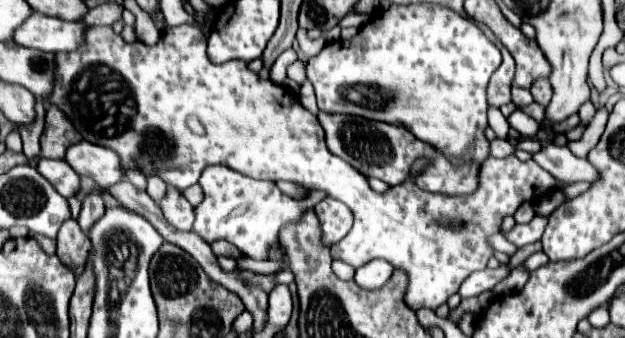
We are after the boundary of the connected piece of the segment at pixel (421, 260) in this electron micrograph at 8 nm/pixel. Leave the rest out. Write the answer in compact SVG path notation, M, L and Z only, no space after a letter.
M190 24L164 30L154 46L146 46L140 40L126 44L110 26L90 26L84 32L82 46L66 54L56 52L54 62L54 88L46 100L72 120L84 140L114 150L120 158L122 172L132 170L134 164L146 178L158 176L168 186L186 190L198 182L204 166L224 164L252 178L272 182L290 180L304 188L324 190L330 198L344 202L354 214L352 230L344 240L330 248L332 258L342 260L352 268L360 268L374 258L384 258L394 268L404 270L410 278L406 300L414 310L420 306L432 310L438 308L458 292L460 284L472 272L486 268L492 258L492 248L486 240L498 232L504 216L514 216L524 200L538 200L554 188L564 188L534 160L522 162L512 154L506 158L488 158L480 172L480 188L470 196L446 196L420 190L414 184L414 176L431 164L426 158L414 160L408 182L378 194L368 186L366 178L356 168L330 154L324 144L324 130L314 114L292 102L292 98L284 94L282 86L270 80L260 80L258 74L250 72L242 60L212 64L206 54L206 38L196 26Z

